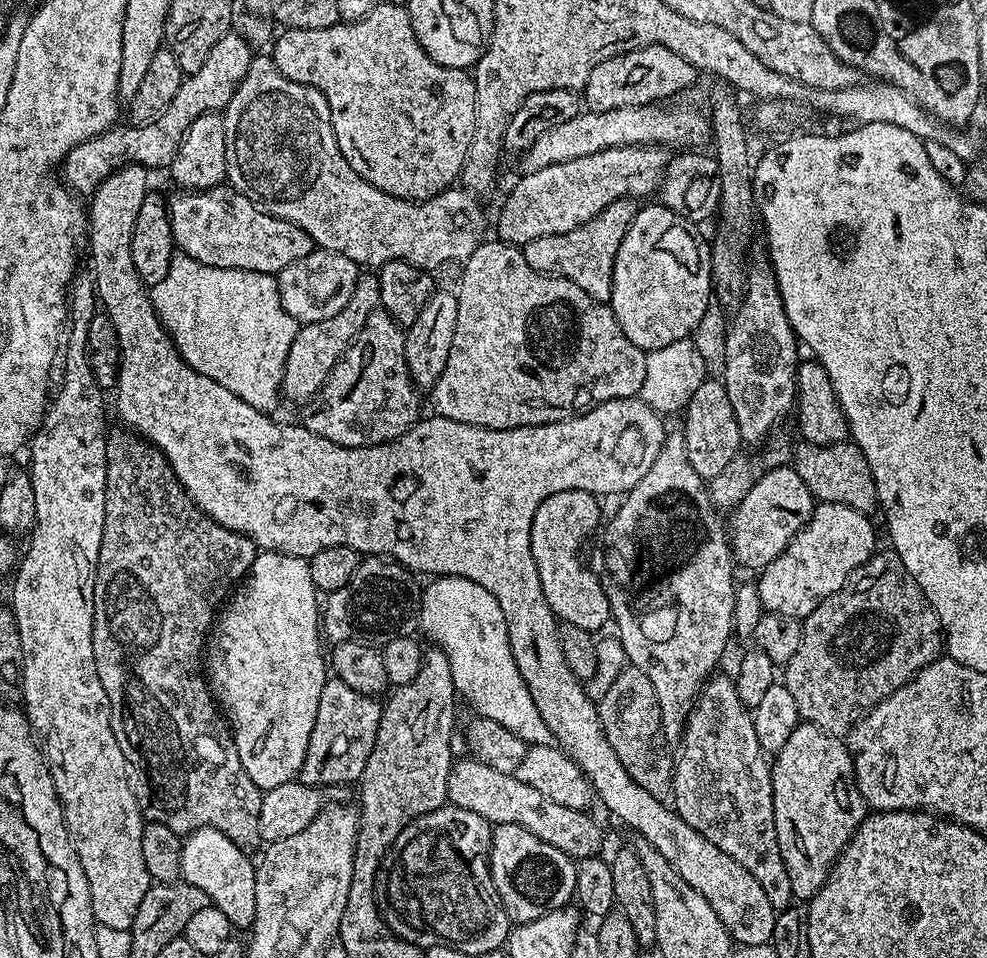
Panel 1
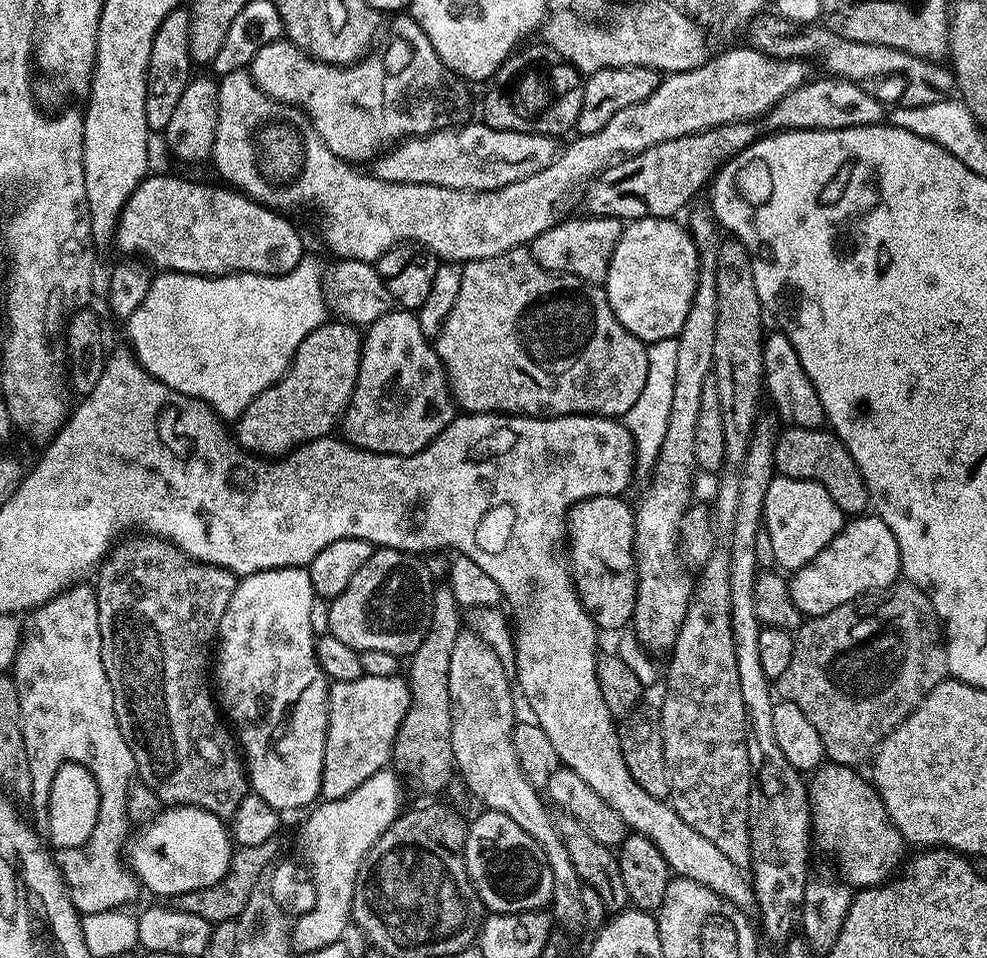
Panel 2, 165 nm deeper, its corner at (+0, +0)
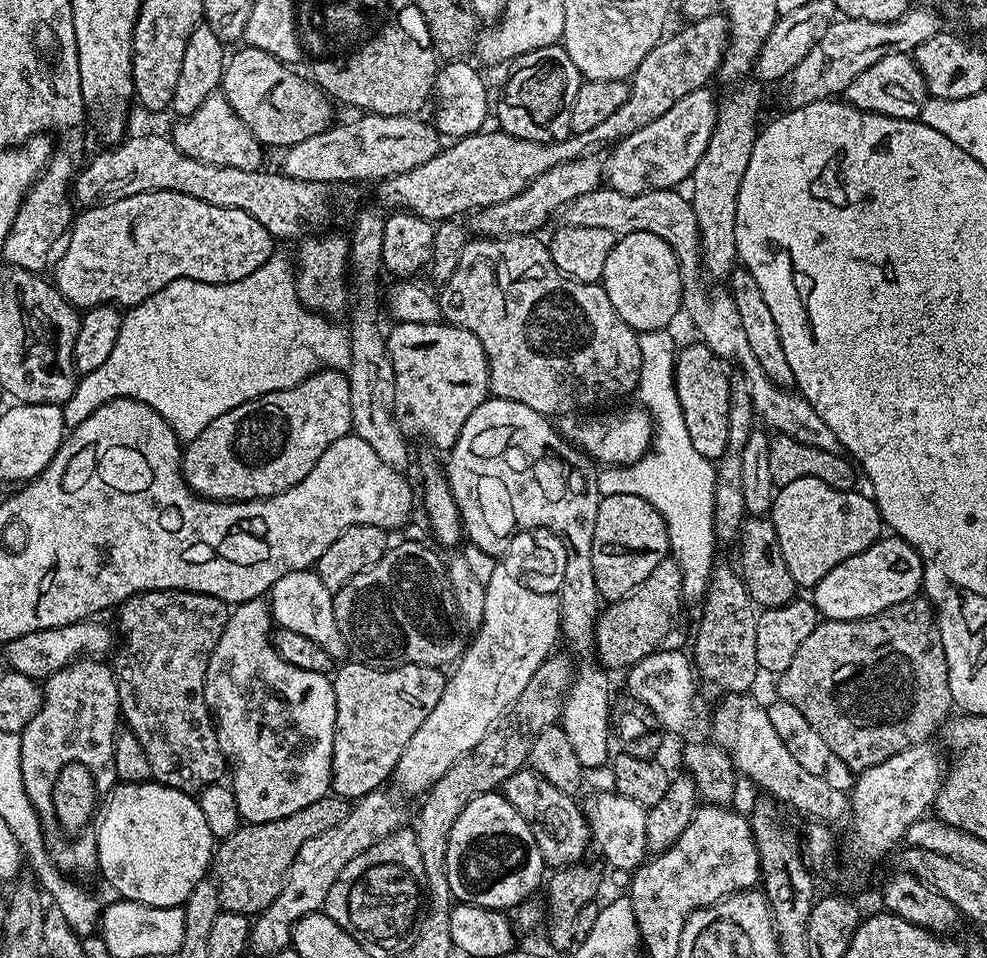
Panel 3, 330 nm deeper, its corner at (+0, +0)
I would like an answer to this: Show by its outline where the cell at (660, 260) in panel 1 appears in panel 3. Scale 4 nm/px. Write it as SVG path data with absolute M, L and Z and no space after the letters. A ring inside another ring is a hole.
M635 232L619 237L610 250L610 258L606 258L606 270L602 283L614 310L625 322L635 328L637 333L653 332L659 328L667 329L668 323L676 315L681 315L684 287L680 277L678 258L674 254L674 250L670 250L670 246L666 242L662 242L662 238L658 238L658 234Z

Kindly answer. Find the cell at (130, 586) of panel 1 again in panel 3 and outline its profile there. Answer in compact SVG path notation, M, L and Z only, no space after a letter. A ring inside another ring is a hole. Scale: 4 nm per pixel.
M154 590L129 596L115 613L120 623L119 639L120 636L124 639L121 644L119 641L114 652L114 679L122 720L138 738L138 742L142 742L142 750L146 750L146 758L150 758L152 780L157 784L198 794L206 786L219 784L225 779L226 761L218 746L214 717L204 701L204 683L210 654L214 654L214 646L218 646L218 638L222 638L229 611L229 605L210 594Z

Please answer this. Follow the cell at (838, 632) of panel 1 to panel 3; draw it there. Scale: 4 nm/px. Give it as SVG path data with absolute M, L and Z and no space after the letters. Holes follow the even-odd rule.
M924 598L898 602L894 606L882 610L876 616L867 616L861 620L824 620L817 623L810 638L806 638L806 642L802 642L802 646L798 646L798 654L794 654L790 666L786 666L786 670L779 673L778 680L780 680L779 699L790 702L790 706L798 706L802 718L806 718L806 722L810 722L810 726L814 726L814 730L818 730L818 734L822 734L826 746L830 746L830 750L834 750L834 754L838 754L838 758L842 758L842 762L846 762L846 766L850 766L853 773L856 774L866 771L870 766L878 766L878 762L886 762L886 758L894 758L894 754L906 750L910 746L931 741L933 739L931 736L935 732L937 735L938 729L949 719L954 708L940 626L936 623L936 613L932 605Z

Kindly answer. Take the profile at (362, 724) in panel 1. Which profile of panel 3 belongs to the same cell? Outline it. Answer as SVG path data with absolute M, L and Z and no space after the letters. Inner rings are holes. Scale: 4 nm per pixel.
M359 662L348 663L341 663L335 669L332 680L336 699L336 733L332 751L331 791L349 802L355 802L377 791L383 785L380 783L395 773L398 758L402 758L402 750L406 750L406 742L414 738L422 722L426 722L426 714L430 714L442 698L446 676L440 668L417 664L407 664L401 668L372 668Z

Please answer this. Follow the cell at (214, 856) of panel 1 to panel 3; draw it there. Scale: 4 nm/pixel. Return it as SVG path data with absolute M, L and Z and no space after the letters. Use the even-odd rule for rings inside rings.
M117 783L116 789L108 796L104 817L100 828L95 829L98 842L99 875L108 879L117 897L133 900L146 906L159 908L178 908L194 890L199 880L205 879L207 870L214 860L214 838L210 826L206 826L206 814L202 814L200 801L195 795L164 784Z

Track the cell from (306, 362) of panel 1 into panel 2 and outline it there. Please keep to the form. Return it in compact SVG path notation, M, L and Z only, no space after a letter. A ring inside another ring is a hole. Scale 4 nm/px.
M325 322L314 329L306 338L302 338L302 346L298 346L296 357L292 360L282 379L272 384L246 410L234 424L234 439L241 448L259 454L265 458L283 458L290 452L296 451L304 444L314 440L325 439L332 427L341 423L348 401L356 389L356 379L360 369L360 354L362 351L362 332L357 325L347 322Z

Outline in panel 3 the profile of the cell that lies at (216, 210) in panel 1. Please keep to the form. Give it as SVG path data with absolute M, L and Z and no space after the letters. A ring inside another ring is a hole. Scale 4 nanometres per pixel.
M143 192L83 209L73 219L67 240L68 245L56 264L54 283L77 310L96 308L99 304L115 304L127 310L175 280L201 280L207 284L238 282L238 278L254 274L274 254L274 238L246 210L210 206L210 202L177 192Z

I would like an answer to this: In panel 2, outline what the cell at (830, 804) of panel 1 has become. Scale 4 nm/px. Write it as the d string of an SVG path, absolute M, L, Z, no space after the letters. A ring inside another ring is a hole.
M825 762L811 773L808 784L808 799L812 805L812 834L817 849L824 852L833 852L840 863L839 875L853 889L879 888L881 884L893 879L892 872L905 863L904 848L906 841L903 834L894 826L890 814L884 809L884 803L875 787L867 779L859 776L855 767L846 764Z

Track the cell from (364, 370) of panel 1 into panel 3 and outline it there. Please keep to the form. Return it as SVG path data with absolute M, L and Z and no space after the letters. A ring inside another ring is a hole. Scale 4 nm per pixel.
M396 322L391 325L392 333L386 336L388 356L392 360L396 379L396 399L394 413L397 426L405 434L411 434L417 428L436 448L450 450L458 442L466 418L478 410L483 400L489 399L488 359L482 350L482 342L470 330L459 328L457 324L437 322L419 324L418 322Z

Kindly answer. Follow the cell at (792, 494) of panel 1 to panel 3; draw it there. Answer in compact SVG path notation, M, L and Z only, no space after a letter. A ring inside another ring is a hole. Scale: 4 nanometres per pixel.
M798 478L789 484L779 485L778 491L772 499L770 519L774 526L774 530L778 534L778 546L782 546L782 558L786 558L786 567L790 569L790 574L794 578L796 585L801 589L805 588L805 590L815 588L818 582L822 582L822 578L826 578L826 574L830 574L830 570L834 570L834 566L846 562L846 558L854 558L854 554L862 554L862 550L866 550L875 540L881 539L882 536L882 531L880 532L880 528L882 529L880 511L871 495L864 493L863 496L860 490L839 492L834 486L826 486L826 482L818 482L818 478Z

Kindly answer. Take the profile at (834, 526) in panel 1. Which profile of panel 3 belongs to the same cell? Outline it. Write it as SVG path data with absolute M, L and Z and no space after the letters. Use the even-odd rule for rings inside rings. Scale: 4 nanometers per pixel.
M895 534L875 540L862 554L846 558L811 589L810 599L824 620L861 620L898 602L913 599L924 582L924 563L916 549Z

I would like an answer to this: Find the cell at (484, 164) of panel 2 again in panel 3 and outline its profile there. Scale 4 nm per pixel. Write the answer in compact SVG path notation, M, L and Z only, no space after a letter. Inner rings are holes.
M364 114L359 117L361 120L352 120L349 124L340 124L340 122L333 123L331 128L328 128L322 134L314 134L314 138L306 138L306 142L298 142L295 146L287 149L283 153L284 165L282 171L285 176L290 178L298 178L302 182L322 182L323 184L330 184L333 186L339 185L341 182L357 182L356 180L372 180L371 182L379 182L387 180L389 176L397 176L406 170L414 170L414 166L422 166L422 162L430 162L430 158L434 158L442 151L442 137L436 131L431 123L416 120L415 115L410 116L373 116L371 114Z

